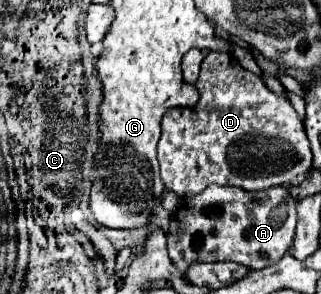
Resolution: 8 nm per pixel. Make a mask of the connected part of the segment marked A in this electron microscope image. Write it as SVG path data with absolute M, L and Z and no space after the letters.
M210 185L204 193L184 201L170 221L168 255L184 275L192 263L236 261L250 269L276 263L292 245L296 229L296 199L288 195L290 185L264 191L240 191L238 187Z

